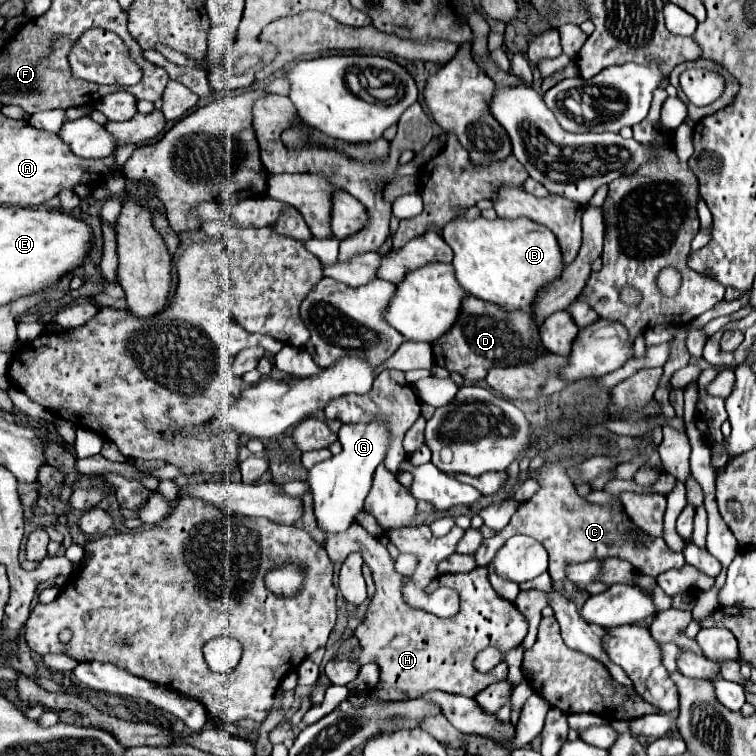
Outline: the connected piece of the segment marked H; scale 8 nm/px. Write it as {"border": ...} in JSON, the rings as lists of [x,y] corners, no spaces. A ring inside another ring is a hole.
{"border":[[[352,522],[352,528],[344,532],[326,532],[324,538],[326,552],[334,564],[342,564],[350,552],[360,552],[374,574],[376,594],[370,600],[366,620],[354,630],[352,636],[360,642],[356,664],[362,666],[366,662],[374,662],[380,666],[380,690],[374,692],[378,698],[408,700],[428,690],[444,690],[474,698],[486,686],[506,680],[506,662],[496,664],[490,672],[478,672],[474,668],[474,658],[488,646],[498,648],[502,654],[520,646],[528,632],[528,622],[518,612],[514,602],[496,594],[488,580],[488,568],[474,568],[466,574],[440,574],[432,580],[426,592],[432,592],[438,586],[448,586],[460,594],[460,612],[456,618],[438,618],[406,604],[400,590],[404,586],[404,576],[394,570],[394,560],[390,558],[386,546],[382,546],[378,538],[368,534],[358,522]]]}

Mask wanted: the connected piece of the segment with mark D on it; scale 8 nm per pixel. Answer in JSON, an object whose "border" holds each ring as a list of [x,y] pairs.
{"border":[[[466,296],[454,326],[432,344],[434,362],[446,370],[458,372],[466,380],[482,380],[492,366],[514,366],[520,364],[520,360],[528,360],[536,350],[534,334],[536,330],[528,312],[504,310],[498,304]]]}

